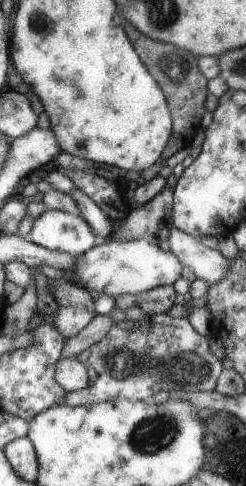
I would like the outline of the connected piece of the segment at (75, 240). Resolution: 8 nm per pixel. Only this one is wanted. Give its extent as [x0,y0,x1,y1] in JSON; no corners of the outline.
[27,210,96,254]

